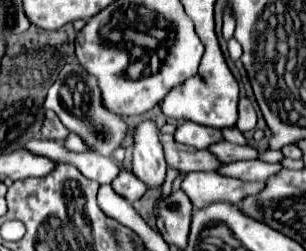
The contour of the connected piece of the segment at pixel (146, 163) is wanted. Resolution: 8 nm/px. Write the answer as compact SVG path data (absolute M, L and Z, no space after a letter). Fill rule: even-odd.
M142 122L134 132L134 156L132 172L148 188L160 188L166 178L166 160L162 144L158 140L158 128L154 122Z

